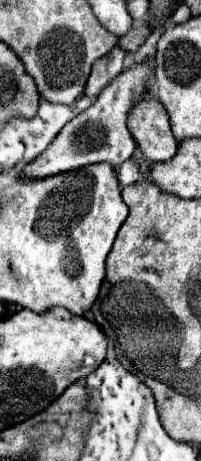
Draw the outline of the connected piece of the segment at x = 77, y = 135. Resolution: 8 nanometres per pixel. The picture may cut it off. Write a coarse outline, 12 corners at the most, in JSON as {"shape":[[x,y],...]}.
{"shape":[[150,60],[118,74],[96,102],[28,162],[22,180],[106,162],[136,144],[128,110],[146,90]]}

